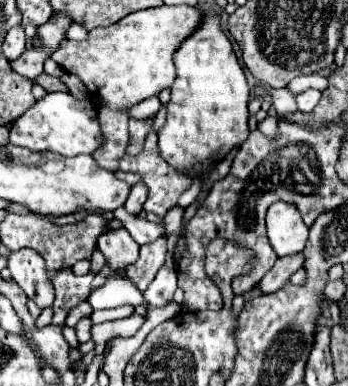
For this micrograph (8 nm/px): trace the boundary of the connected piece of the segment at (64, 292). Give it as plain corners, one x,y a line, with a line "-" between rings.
59,269
59,273
53,273
53,285
55,285
55,303
53,303
53,321
55,325
63,325
65,317
71,307
85,301
91,293
91,283
95,279
95,273
87,273
83,277
75,275
73,269

